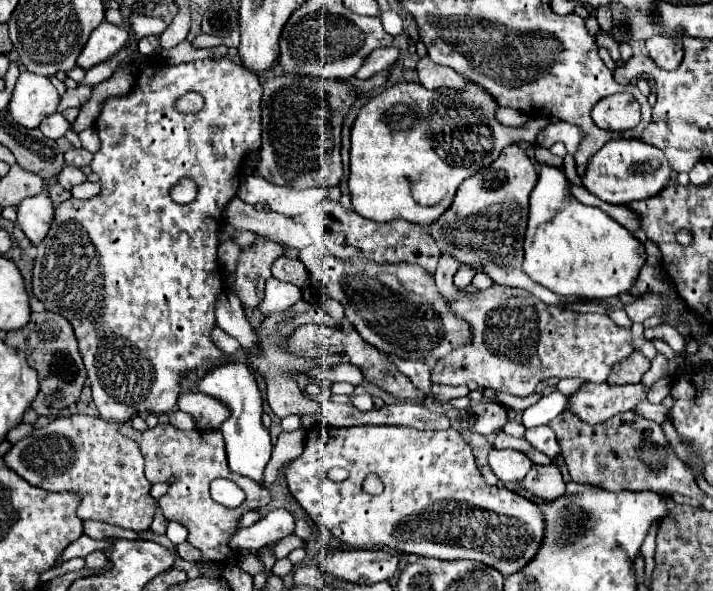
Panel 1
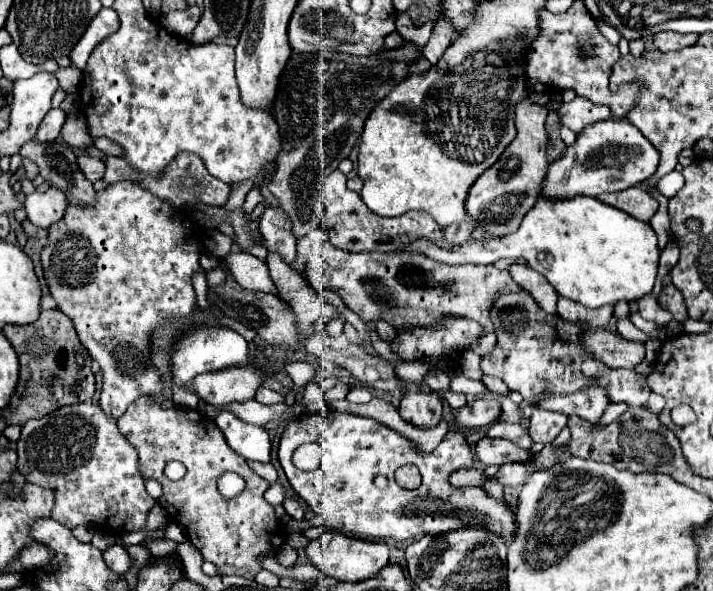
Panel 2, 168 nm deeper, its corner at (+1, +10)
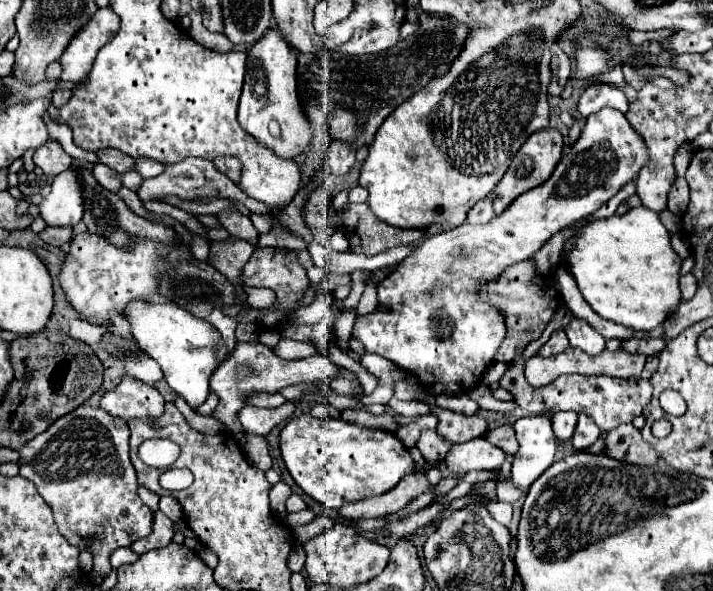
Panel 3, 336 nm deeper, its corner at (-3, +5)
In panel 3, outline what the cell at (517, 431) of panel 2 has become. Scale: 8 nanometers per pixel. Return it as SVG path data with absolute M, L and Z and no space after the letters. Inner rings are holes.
M501 425L501 427L495 427L487 433L487 439L497 445L499 449L503 449L505 455L515 455L515 451L519 449L519 443L515 439L515 431L511 425Z

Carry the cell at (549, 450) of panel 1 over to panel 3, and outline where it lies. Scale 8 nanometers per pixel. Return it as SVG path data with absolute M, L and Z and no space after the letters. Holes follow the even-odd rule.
M559 411L559 413L551 415L551 423L553 423L555 437L559 441L571 441L571 435L577 425L577 415L575 415L575 411Z

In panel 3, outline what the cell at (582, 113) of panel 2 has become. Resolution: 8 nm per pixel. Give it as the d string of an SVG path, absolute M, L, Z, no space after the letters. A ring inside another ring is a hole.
M593 83L579 97L577 111L583 117L587 117L587 115L591 115L603 107L613 107L613 109L619 109L621 113L625 113L629 109L629 101L627 101L625 93L617 87L613 87L609 83Z

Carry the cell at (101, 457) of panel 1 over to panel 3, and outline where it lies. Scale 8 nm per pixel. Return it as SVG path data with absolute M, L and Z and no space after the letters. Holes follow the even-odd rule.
M91 405L77 407L75 411L71 411L71 413L63 415L63 417L59 417L47 431L43 431L43 433L39 433L35 439L31 439L31 443L23 445L21 451L19 451L19 461L17 461L17 463L19 463L19 475L25 477L25 479L29 479L31 483L35 483L39 495L41 495L41 497L45 499L45 503L51 507L55 525L57 525L57 529L59 529L59 533L65 537L65 541L67 541L69 545L77 547L79 551L87 549L87 551L93 553L93 571L97 571L97 573L101 573L101 575L109 575L109 571L111 571L111 567L109 567L109 555L111 555L115 549L119 549L119 547L129 547L133 541L143 539L143 537L147 537L147 535L151 533L151 527L153 527L153 511L151 511L151 509L139 499L139 495L137 495L137 485L139 485L139 483L137 483L135 467L133 467L131 459L129 459L129 427L127 427L127 421L109 415L109 413L105 413L103 409L99 409L99 407L91 407Z

